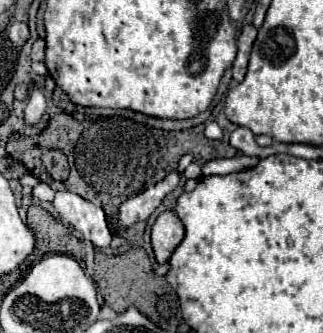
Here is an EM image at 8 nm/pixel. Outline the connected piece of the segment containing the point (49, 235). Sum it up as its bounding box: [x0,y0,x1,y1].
[25,204,85,266]

